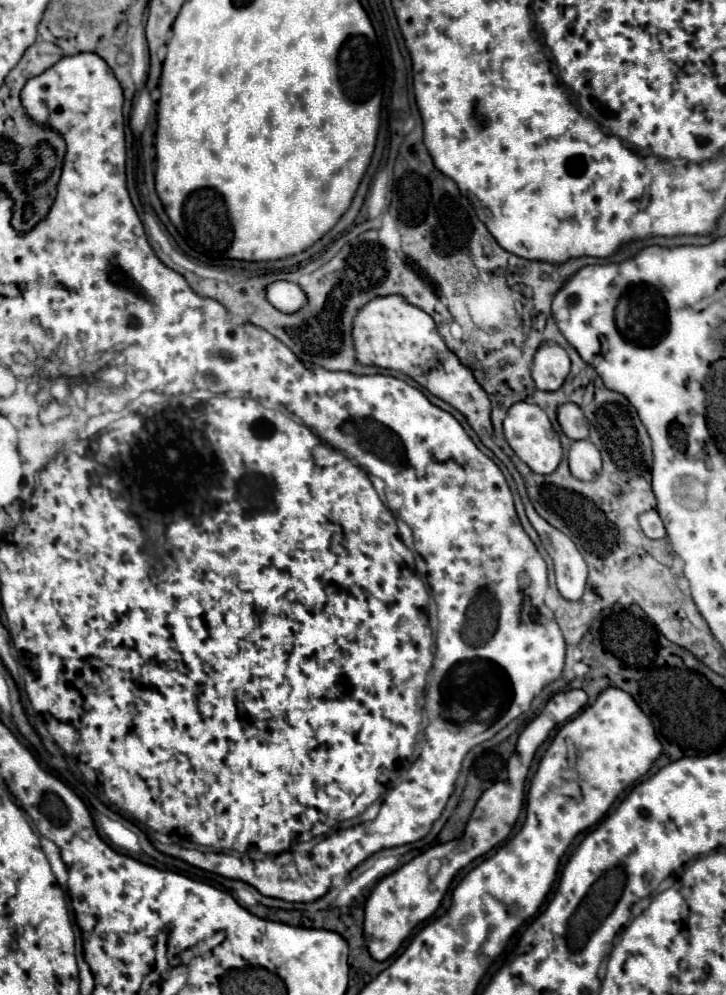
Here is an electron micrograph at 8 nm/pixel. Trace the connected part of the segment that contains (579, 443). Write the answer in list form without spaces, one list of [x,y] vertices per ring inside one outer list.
[[[576,440],[568,452],[570,472],[574,478],[590,482],[602,472],[602,458],[598,448],[590,440]]]

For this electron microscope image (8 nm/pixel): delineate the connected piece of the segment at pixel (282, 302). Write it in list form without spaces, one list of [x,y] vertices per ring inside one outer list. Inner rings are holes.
[[[278,280],[278,282],[272,282],[266,286],[266,300],[282,312],[296,312],[304,306],[306,296],[298,284]]]

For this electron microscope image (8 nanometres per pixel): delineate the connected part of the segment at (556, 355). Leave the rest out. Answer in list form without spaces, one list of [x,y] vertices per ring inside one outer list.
[[[558,344],[540,346],[534,354],[532,378],[538,390],[558,390],[570,372],[570,358]]]

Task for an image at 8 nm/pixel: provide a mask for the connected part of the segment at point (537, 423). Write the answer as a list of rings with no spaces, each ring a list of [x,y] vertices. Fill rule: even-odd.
[[[516,402],[510,410],[508,416],[504,420],[504,436],[506,442],[510,444],[510,448],[516,452],[516,456],[528,464],[530,470],[534,470],[536,474],[552,474],[560,460],[562,460],[562,448],[560,448],[560,440],[558,434],[554,432],[548,416],[544,414],[544,410],[536,404],[528,404],[528,402]]]

